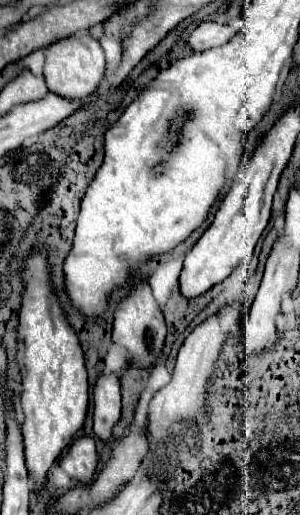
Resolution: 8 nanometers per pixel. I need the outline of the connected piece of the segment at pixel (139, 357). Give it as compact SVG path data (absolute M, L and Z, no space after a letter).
M142 280L130 290L128 296L124 296L118 302L118 308L114 310L112 342L118 342L118 344L126 346L134 364L138 364L140 368L148 368L148 366L152 366L154 362L160 360L164 338L166 338L166 324L164 324L162 310L152 296L150 284L146 280Z

